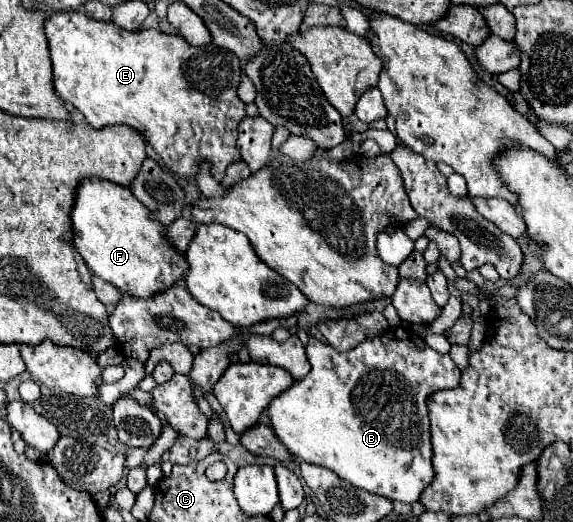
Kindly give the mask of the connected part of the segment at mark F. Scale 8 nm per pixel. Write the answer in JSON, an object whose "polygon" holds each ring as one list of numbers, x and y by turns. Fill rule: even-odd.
{"polygon":[[96,177,84,179,76,191,72,223,74,223,74,245,76,245,78,253,84,257,90,271,94,275,102,277,104,281,112,283,126,295,132,295,138,299,154,297,156,293,162,293,162,291,170,289,172,285,176,285,188,273,190,265,186,263,186,257,182,253,178,253,178,249,172,243,168,243,166,227,160,221,150,219,150,211,126,187,112,185,104,179,96,179]]}

